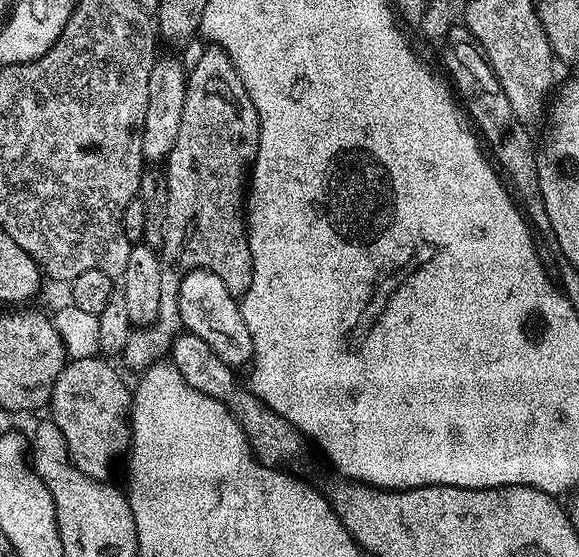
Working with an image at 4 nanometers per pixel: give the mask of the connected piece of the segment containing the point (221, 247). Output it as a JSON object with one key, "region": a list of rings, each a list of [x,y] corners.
{"region":[[[211,45],[203,52],[201,61],[187,71],[187,96],[185,109],[181,109],[181,129],[177,132],[177,145],[165,160],[167,192],[169,193],[169,226],[167,238],[161,248],[163,272],[161,273],[161,302],[155,321],[148,327],[135,327],[125,341],[121,362],[134,373],[154,367],[159,359],[170,352],[173,341],[184,330],[179,316],[179,281],[189,271],[205,270],[217,273],[225,281],[225,289],[236,297],[247,294],[253,281],[253,261],[247,244],[245,222],[245,188],[249,172],[259,153],[259,118],[253,101],[248,97],[241,77],[235,72],[233,61],[226,50]]]}

